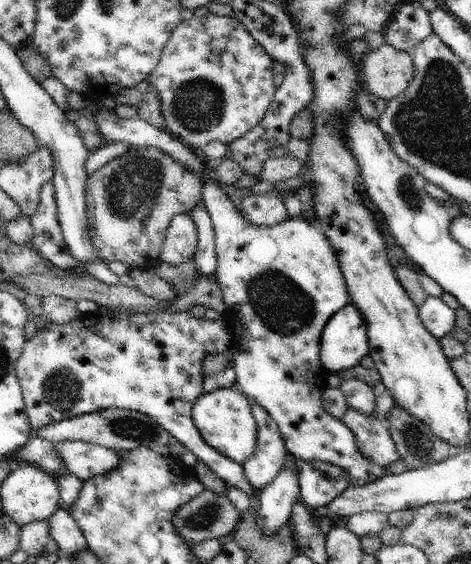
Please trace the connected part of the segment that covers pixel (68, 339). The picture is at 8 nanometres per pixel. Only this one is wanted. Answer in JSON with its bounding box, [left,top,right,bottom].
[16,311,257,503]

